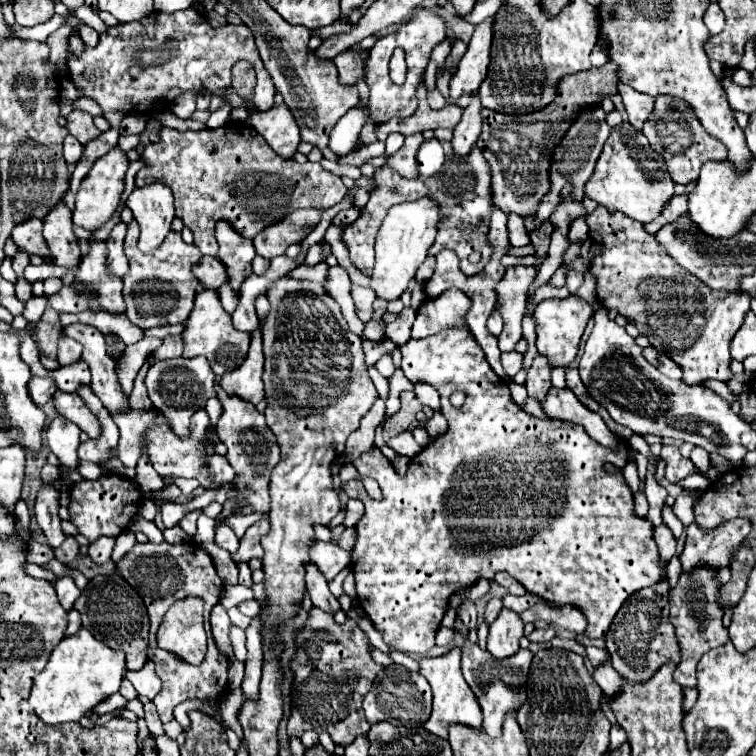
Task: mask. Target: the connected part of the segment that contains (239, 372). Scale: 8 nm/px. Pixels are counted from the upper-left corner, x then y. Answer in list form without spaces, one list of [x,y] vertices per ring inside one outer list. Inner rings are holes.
[[[261,326],[257,330],[251,332],[251,348],[249,354],[245,358],[245,362],[231,374],[227,374],[227,378],[221,380],[221,386],[229,392],[229,394],[239,394],[243,400],[251,402],[251,404],[259,404],[265,398],[263,392],[263,344],[261,344]]]

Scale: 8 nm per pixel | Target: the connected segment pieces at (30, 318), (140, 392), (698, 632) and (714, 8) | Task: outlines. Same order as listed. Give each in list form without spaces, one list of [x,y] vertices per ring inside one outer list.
[[[33,296],[33,298],[25,304],[23,316],[27,318],[27,322],[39,322],[41,314],[45,312],[45,306],[47,306],[47,296]]]
[[[146,360],[135,378],[134,387],[129,396],[129,402],[133,409],[151,410],[153,408],[152,402],[144,384],[144,379],[148,369],[149,360]]]
[[[695,566],[691,572],[681,572],[679,582],[669,592],[669,604],[671,604],[669,620],[675,626],[675,634],[681,646],[681,662],[677,664],[675,680],[681,686],[695,686],[697,684],[695,670],[697,670],[699,658],[705,652],[729,642],[727,628],[721,622],[723,608],[717,602],[721,592],[721,582],[717,580],[717,572],[719,570],[711,566]]]
[[[711,2],[704,14],[703,22],[710,33],[720,33],[725,27],[725,16],[717,3]]]

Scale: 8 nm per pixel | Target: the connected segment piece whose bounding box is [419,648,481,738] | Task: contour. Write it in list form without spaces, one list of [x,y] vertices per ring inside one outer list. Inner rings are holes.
[[[451,648],[447,654],[437,656],[437,658],[423,658],[423,660],[419,660],[419,668],[433,690],[433,712],[431,712],[431,718],[423,724],[423,728],[427,732],[447,738],[447,728],[451,722],[461,722],[461,724],[467,724],[473,728],[481,728],[481,708],[479,708],[479,702],[477,702],[473,690],[469,688],[469,684],[463,678],[459,648]]]

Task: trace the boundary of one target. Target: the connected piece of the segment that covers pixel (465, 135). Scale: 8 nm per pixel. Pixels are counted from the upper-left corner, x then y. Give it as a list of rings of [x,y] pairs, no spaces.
[[[467,108],[463,112],[463,120],[455,126],[453,130],[453,138],[451,138],[451,146],[457,158],[463,158],[471,152],[471,148],[477,142],[481,130],[481,118],[479,118],[479,110],[477,108]]]

